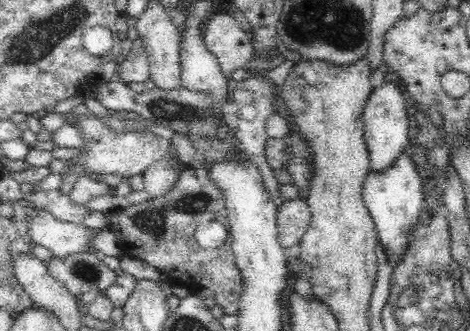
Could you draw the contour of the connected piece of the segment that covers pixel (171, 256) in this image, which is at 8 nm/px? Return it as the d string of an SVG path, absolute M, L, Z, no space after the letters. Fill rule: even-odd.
M187 166L178 175L172 189L158 199L100 213L110 215L104 217L106 225L116 235L122 255L152 263L170 281L179 282L193 291L204 287L212 289L216 307L223 308L225 314L233 314L239 312L243 279L231 249L229 219L224 202L224 193L209 179L206 169ZM212 220L218 220L227 230L227 239L221 247L206 250L194 238L194 231L203 222Z

